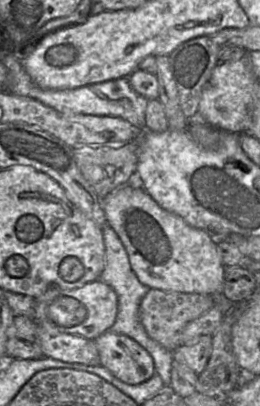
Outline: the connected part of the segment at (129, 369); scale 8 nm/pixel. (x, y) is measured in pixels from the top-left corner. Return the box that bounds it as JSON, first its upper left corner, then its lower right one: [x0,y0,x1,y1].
[94,330,156,384]

